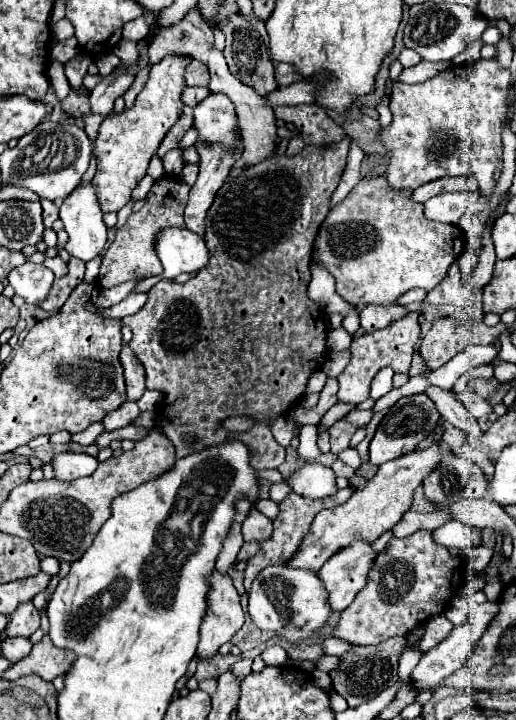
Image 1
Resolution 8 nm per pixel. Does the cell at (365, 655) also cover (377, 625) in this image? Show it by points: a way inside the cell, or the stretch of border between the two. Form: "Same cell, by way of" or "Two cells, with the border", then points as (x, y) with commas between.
Two cells, with the border (353, 645), (378, 645), (384, 643), (386, 640), (395, 638), (396, 636), (406, 637)

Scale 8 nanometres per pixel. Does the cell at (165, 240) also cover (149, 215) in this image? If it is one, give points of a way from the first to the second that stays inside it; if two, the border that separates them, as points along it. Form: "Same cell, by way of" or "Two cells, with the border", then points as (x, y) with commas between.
Two cells, with the border (141, 280), (160, 276), (164, 272), (160, 259), (157, 259), (156, 253), (153, 251), (153, 241), (156, 241), (156, 234), (162, 228), (185, 227)

